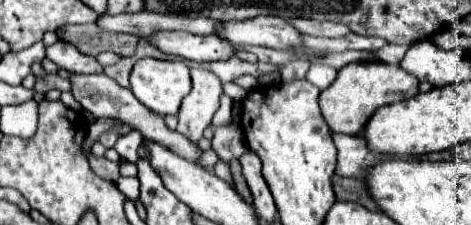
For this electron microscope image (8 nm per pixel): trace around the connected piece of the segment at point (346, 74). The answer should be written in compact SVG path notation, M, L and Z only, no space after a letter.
M352 62L338 70L336 80L320 92L320 110L332 132L360 134L376 108L412 98L418 92L418 80L402 72L396 64L386 62Z

